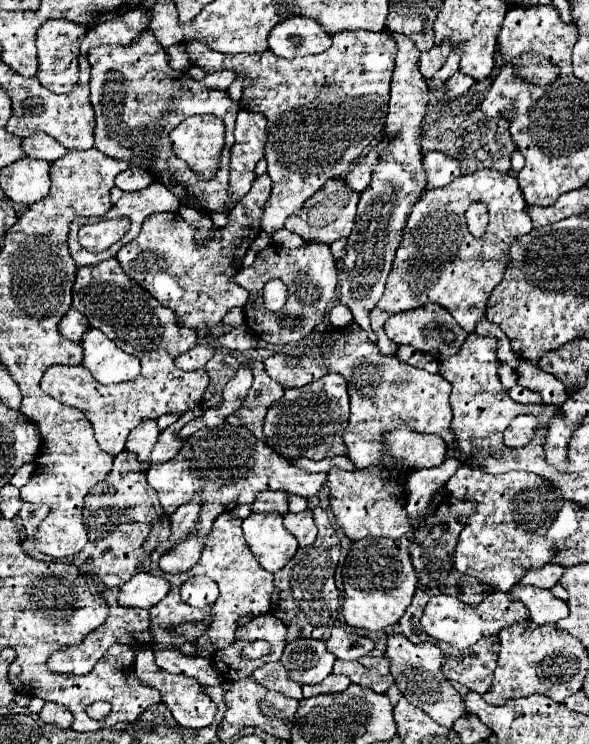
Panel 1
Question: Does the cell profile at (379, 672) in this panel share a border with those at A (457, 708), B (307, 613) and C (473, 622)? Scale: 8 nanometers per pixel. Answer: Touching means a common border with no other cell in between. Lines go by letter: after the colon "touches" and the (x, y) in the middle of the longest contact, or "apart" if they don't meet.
A: touches (390, 669)
B: apart
C: apart

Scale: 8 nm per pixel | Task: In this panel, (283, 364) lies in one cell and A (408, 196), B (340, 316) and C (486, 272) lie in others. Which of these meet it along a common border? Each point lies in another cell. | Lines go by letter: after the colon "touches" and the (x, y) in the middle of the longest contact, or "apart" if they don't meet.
A: touches (364, 331)
B: touches (343, 327)
C: touches (383, 354)

